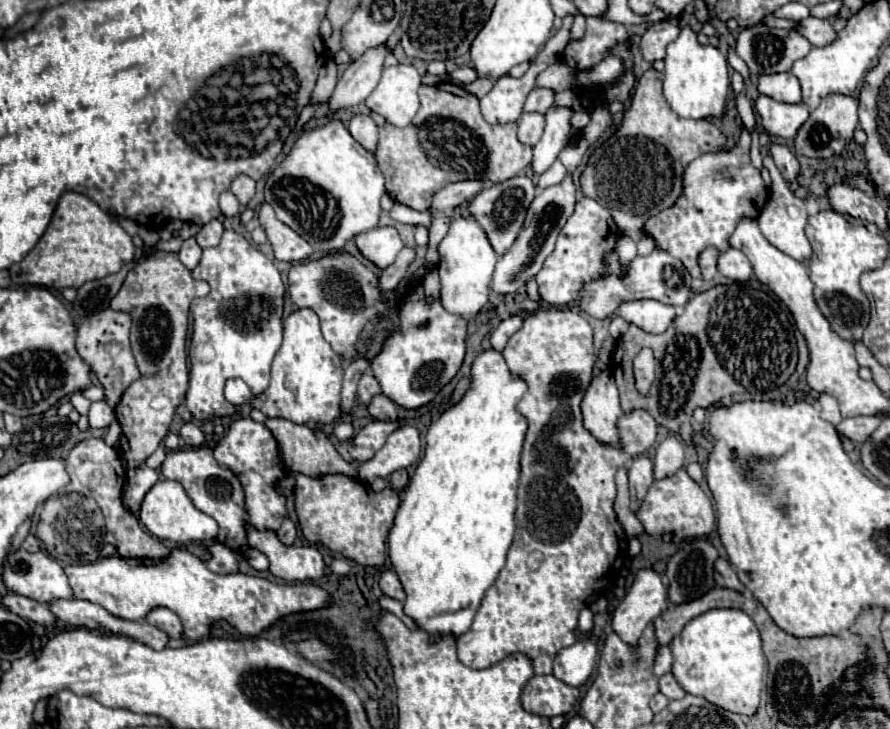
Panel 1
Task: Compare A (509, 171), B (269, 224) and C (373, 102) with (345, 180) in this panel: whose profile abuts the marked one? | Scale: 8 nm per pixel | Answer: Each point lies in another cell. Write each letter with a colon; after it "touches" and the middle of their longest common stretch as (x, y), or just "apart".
A: touches (380, 171)
B: touches (288, 225)
C: apart

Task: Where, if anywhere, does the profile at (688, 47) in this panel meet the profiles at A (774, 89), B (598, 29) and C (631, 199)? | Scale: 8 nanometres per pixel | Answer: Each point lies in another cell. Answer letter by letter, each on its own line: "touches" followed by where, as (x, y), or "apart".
A: apart
B: apart
C: touches (670, 104)

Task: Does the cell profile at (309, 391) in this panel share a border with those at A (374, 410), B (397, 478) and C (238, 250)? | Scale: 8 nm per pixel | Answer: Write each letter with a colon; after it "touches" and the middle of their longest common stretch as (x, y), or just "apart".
A: apart
B: apart
C: touches (269, 374)

